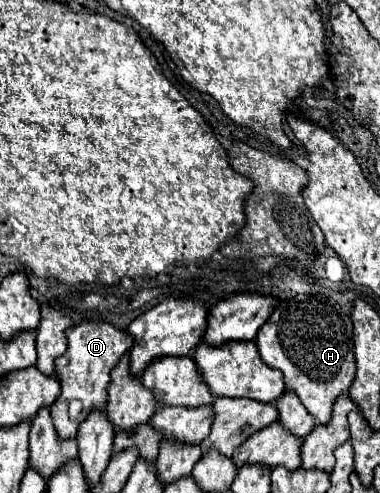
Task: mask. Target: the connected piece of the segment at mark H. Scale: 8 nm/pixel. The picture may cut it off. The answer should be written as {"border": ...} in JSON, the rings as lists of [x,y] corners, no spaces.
{"border":[[[297,294],[293,298],[285,298],[269,320],[257,332],[257,348],[263,362],[271,368],[277,368],[285,374],[285,388],[293,390],[303,406],[311,412],[311,416],[319,424],[327,424],[331,418],[331,408],[337,396],[345,394],[355,378],[355,356],[353,356],[353,324],[351,316],[341,312],[341,306],[325,296],[311,296],[311,294]]]}

